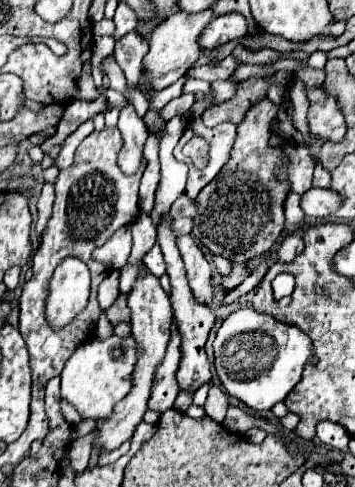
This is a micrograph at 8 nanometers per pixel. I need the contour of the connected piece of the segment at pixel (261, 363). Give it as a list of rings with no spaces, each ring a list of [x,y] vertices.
[[[239,309],[221,323],[213,351],[215,371],[225,391],[255,411],[269,411],[275,403],[283,401],[301,381],[305,363],[315,363],[317,359],[313,357],[313,341],[301,329],[253,309]]]

